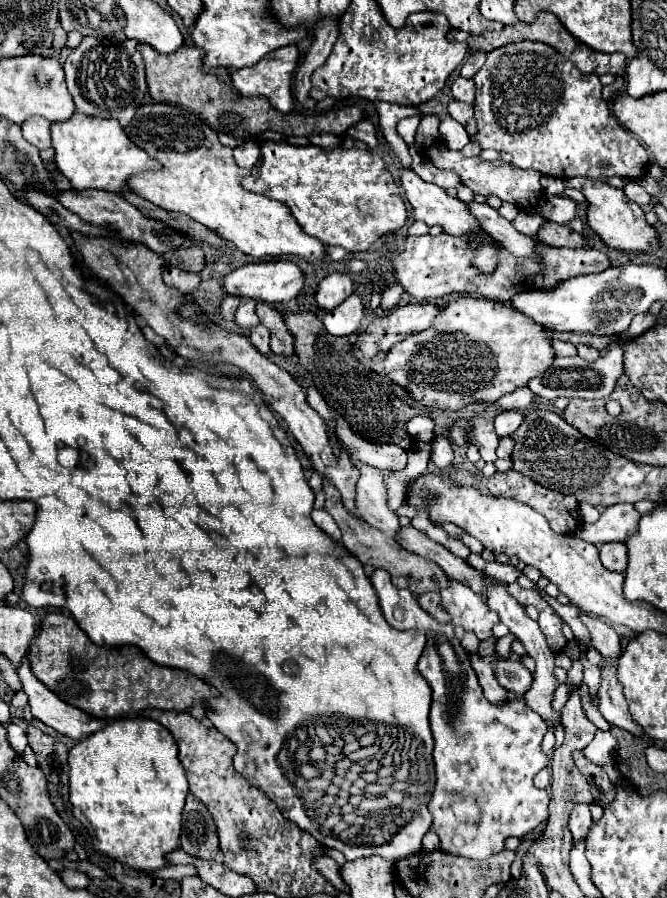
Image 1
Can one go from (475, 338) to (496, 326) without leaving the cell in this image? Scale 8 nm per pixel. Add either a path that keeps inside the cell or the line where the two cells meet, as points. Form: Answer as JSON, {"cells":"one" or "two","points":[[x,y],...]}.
{"cells":"one","points":[[486,331]]}

